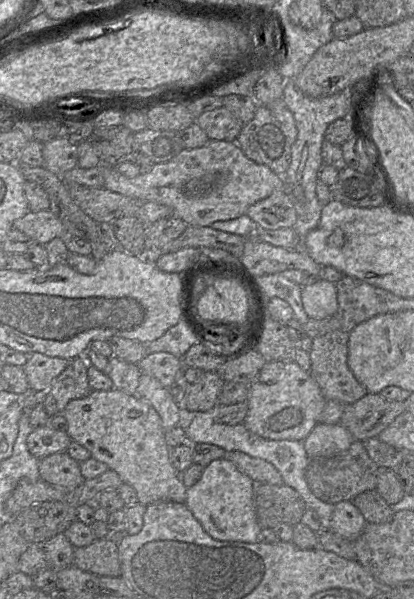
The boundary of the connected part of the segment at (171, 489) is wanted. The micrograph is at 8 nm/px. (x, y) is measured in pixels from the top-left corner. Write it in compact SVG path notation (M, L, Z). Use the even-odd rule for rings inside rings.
M115 388L92 390L86 397L70 401L63 411L72 441L80 444L94 458L116 472L122 482L131 486L138 503L148 506L155 502L185 503L187 488L170 459L165 430L156 410L138 395L129 395Z

